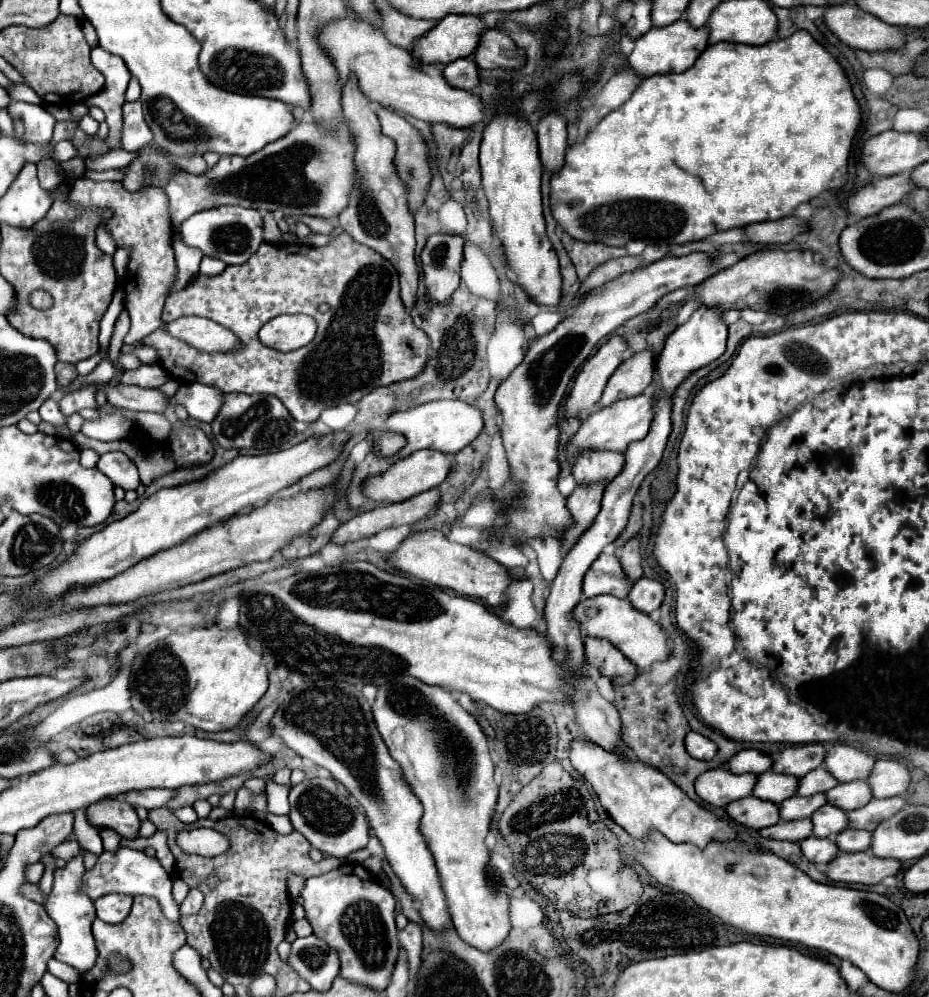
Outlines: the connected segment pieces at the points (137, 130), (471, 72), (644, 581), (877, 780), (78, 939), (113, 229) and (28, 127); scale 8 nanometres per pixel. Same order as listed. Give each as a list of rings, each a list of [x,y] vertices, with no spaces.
[[[140,101],[124,103],[122,117],[124,117],[122,149],[126,149],[126,151],[138,151],[138,149],[142,149],[142,147],[152,143],[152,131],[148,129],[148,125],[144,121]]]
[[[464,57],[464,59],[456,59],[456,61],[448,63],[444,67],[442,75],[456,89],[472,91],[478,85],[478,67],[472,57]]]
[[[642,577],[634,583],[628,599],[634,609],[638,609],[642,613],[650,613],[660,607],[660,603],[664,599],[664,587],[654,579]]]
[[[878,759],[868,777],[868,785],[876,799],[902,795],[906,793],[908,783],[910,783],[910,773],[906,765],[894,759]]]
[[[80,849],[80,853],[66,863],[66,867],[56,869],[54,871],[54,889],[46,899],[46,911],[48,915],[54,919],[54,923],[58,925],[58,949],[54,953],[54,959],[68,963],[70,967],[74,967],[78,973],[86,973],[88,969],[92,969],[92,965],[96,963],[96,945],[94,945],[94,937],[92,937],[92,921],[96,919],[94,913],[94,903],[80,893],[80,885],[82,885],[82,875],[84,875],[84,865],[82,865],[82,857],[84,857],[84,849]]]
[[[81,177],[75,180],[68,201],[82,209],[112,209],[112,217],[102,221],[102,225],[108,229],[116,247],[130,249],[130,263],[124,277],[124,307],[130,313],[130,331],[124,337],[124,343],[132,345],[142,341],[164,325],[160,319],[162,307],[172,285],[176,283],[176,259],[170,239],[172,227],[166,193],[158,187],[146,187],[130,193],[117,181],[93,181]]]
[[[12,101],[8,105],[8,115],[12,119],[22,119],[24,123],[24,139],[36,141],[36,145],[46,145],[52,139],[54,133],[54,117],[44,111],[40,105],[30,105],[30,103],[20,103],[20,101]]]

